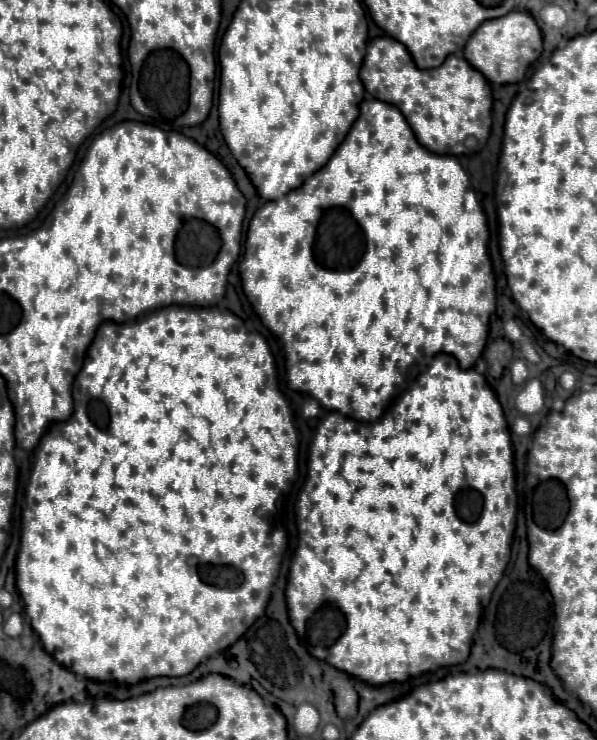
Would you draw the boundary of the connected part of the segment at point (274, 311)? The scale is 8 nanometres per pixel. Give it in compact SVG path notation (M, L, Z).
M368 98L360 104L358 120L352 124L348 138L344 138L344 142L338 146L330 162L324 168L320 168L316 174L312 174L300 188L290 190L286 196L278 200L266 202L254 214L248 226L244 258L238 270L244 294L252 310L258 314L262 324L284 342L288 386L296 392L310 394L314 400L318 400L322 408L330 412L338 412L348 418L356 418L360 422L376 422L384 414L388 402L396 400L398 394L404 390L404 376L408 376L410 366L422 368L436 354L450 354L460 362L462 370L468 370L480 358L488 336L488 320L496 308L494 276L490 270L486 242L488 242L486 216L474 192L470 190L470 180L462 170L462 166L458 164L458 160L454 164L454 156L428 152L424 146L416 142L412 128L408 126L406 118L396 106Z

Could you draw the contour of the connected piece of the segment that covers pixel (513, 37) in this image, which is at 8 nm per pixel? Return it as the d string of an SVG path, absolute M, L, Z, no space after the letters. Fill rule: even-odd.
M510 12L504 18L488 20L478 26L464 48L464 58L490 84L514 84L526 74L526 68L542 54L542 36L534 18L526 12ZM518 74L518 80L516 80Z

